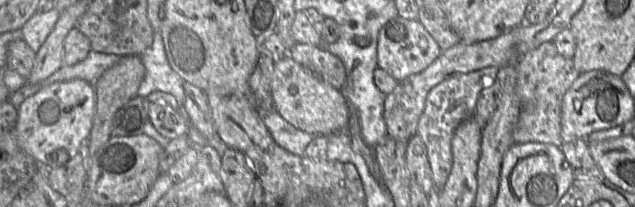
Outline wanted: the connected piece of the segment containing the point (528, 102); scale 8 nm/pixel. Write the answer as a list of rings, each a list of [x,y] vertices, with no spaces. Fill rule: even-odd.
[[[545,42],[519,58],[516,72],[516,94],[520,113],[512,130],[514,143],[539,142],[560,147],[563,143],[561,138],[563,96],[580,74],[572,59],[560,55],[553,42]]]

